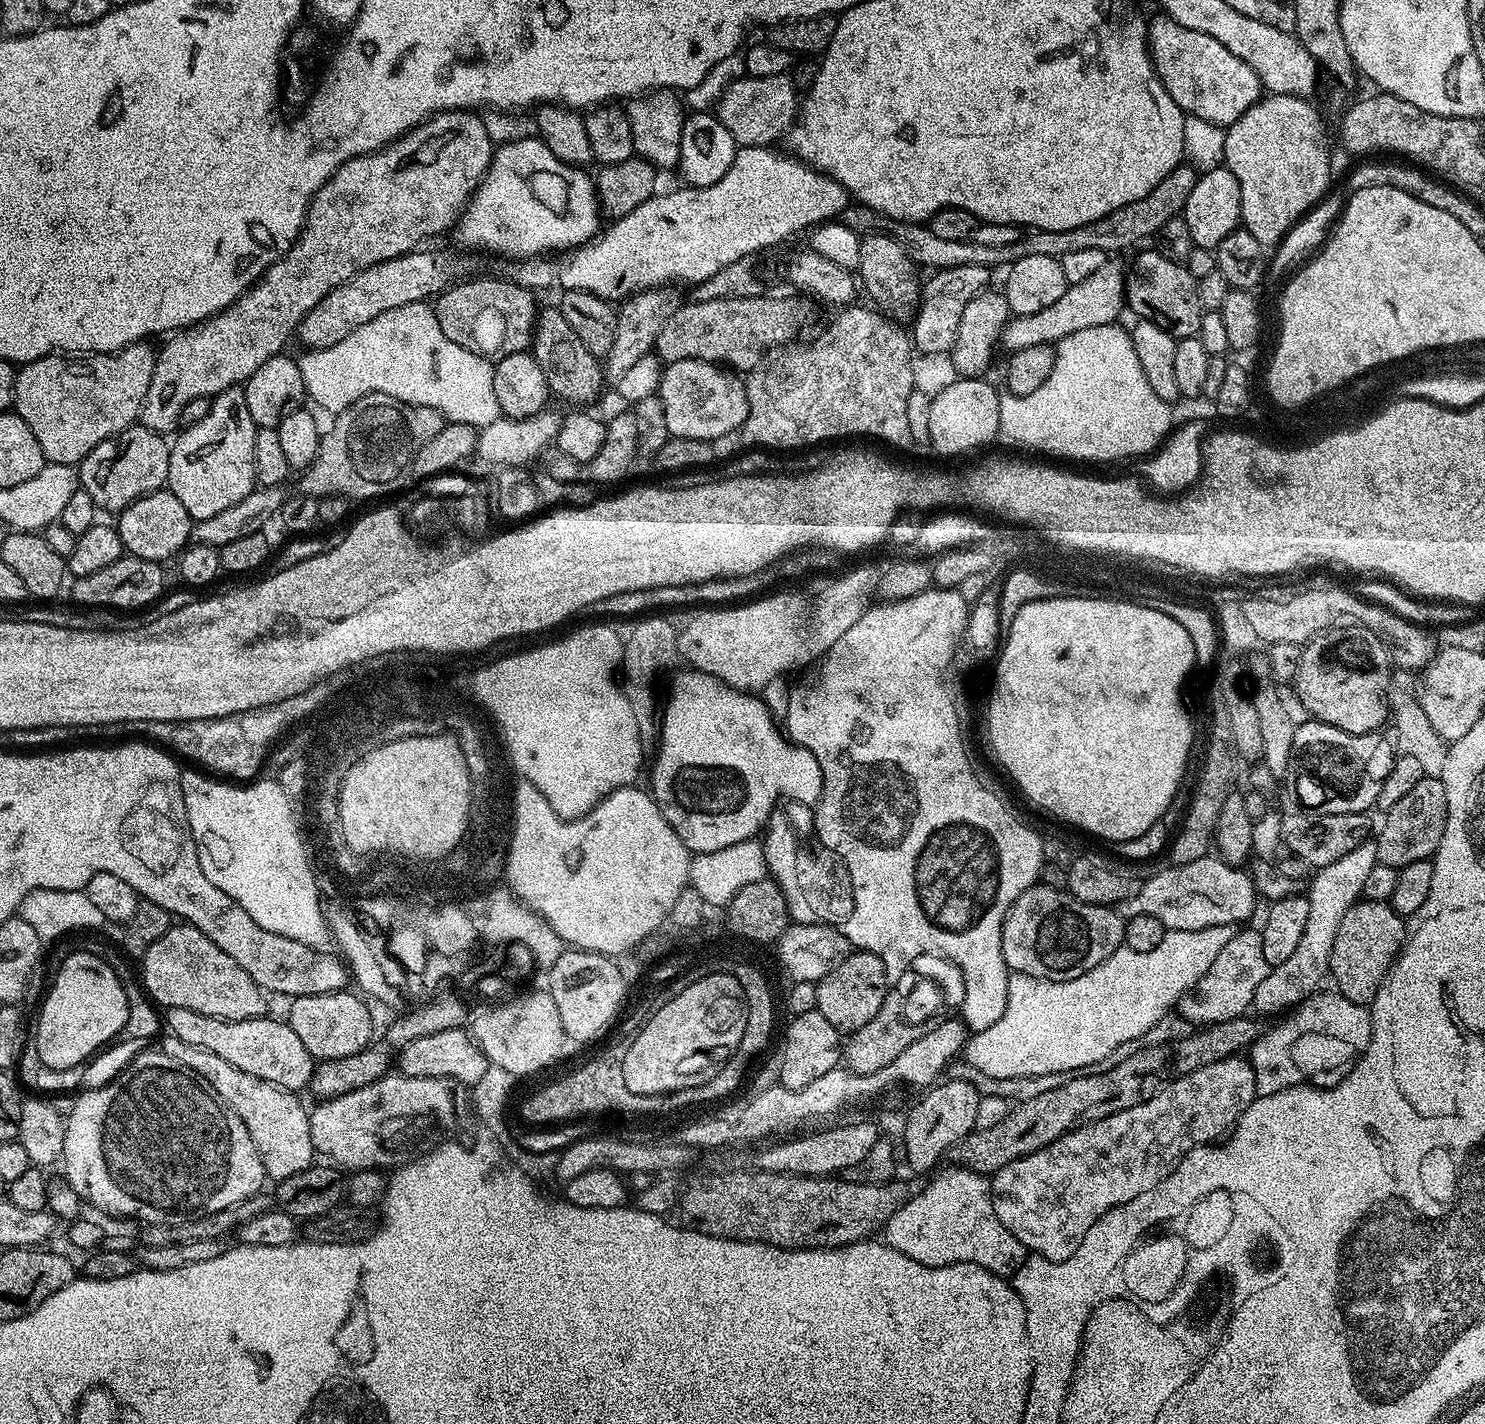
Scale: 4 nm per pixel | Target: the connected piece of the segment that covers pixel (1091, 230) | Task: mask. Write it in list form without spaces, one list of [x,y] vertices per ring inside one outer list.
[[[1181,164],[1171,171],[1145,198],[1119,207],[1118,210],[1111,211],[1110,214],[1098,218],[1095,222],[1068,231],[1031,231],[1029,233],[1031,240],[1038,242],[1035,252],[1057,258],[1062,254],[1070,254],[1071,251],[1088,249],[1102,250],[1105,254],[1116,254],[1116,251],[1124,250],[1146,237],[1149,239],[1166,221],[1183,211],[1185,202],[1194,188],[1197,175],[1197,169],[1193,165]]]

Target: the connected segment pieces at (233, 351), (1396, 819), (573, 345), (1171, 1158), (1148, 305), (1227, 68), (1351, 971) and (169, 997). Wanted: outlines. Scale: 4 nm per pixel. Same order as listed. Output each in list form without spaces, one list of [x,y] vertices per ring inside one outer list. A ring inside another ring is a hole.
[[[472,110],[439,112],[437,116],[425,120],[418,127],[409,130],[405,136],[400,136],[397,140],[392,141],[391,144],[385,144],[379,152],[368,152],[364,156],[356,156],[350,162],[343,164],[341,168],[337,168],[335,174],[318,190],[318,194],[312,197],[312,204],[308,208],[308,216],[304,220],[304,229],[300,232],[297,240],[292,243],[292,249],[286,255],[281,256],[279,260],[275,260],[268,267],[268,271],[247,292],[243,292],[229,308],[223,308],[216,316],[202,321],[201,324],[193,324],[190,328],[177,331],[169,339],[173,340],[164,349],[159,349],[156,365],[154,366],[154,374],[150,378],[150,390],[146,390],[144,405],[140,408],[139,423],[161,434],[169,434],[168,432],[172,431],[172,433],[175,433],[180,424],[182,406],[186,406],[186,402],[194,402],[194,398],[202,398],[203,396],[215,398],[218,393],[225,392],[228,388],[243,385],[244,381],[250,378],[250,374],[254,374],[254,370],[258,370],[258,366],[262,366],[262,362],[281,355],[287,349],[284,347],[287,346],[288,339],[291,336],[293,339],[297,335],[302,318],[310,310],[314,310],[314,306],[318,306],[318,302],[322,302],[322,298],[326,298],[326,294],[330,294],[330,290],[342,286],[342,282],[354,278],[357,272],[366,270],[371,264],[393,260],[399,256],[405,256],[407,252],[415,252],[423,245],[420,244],[423,240],[428,240],[431,236],[440,236],[447,228],[449,231],[455,225],[464,209],[468,207],[473,192],[476,191],[476,187],[480,184],[480,179],[484,177],[486,170],[492,165],[492,154],[494,151],[492,136],[488,133],[487,126],[476,116],[479,115]]]
[[[1425,774],[1422,782],[1414,786],[1394,806],[1383,813],[1384,825],[1374,836],[1376,859],[1386,866],[1394,866],[1398,870],[1410,866],[1414,862],[1431,861],[1438,850],[1438,842],[1442,842],[1442,830],[1446,830],[1446,786],[1439,775]]]
[[[541,307],[537,311],[530,351],[536,357],[538,366],[542,366],[546,386],[555,399],[557,396],[558,399],[572,404],[568,406],[592,406],[600,400],[606,384],[601,361],[594,354],[590,354],[586,346],[582,346],[582,338],[578,338],[578,334],[570,330],[570,325],[567,324],[566,318],[562,318],[559,307]]]
[[[1237,1054],[1210,1062],[1164,1084],[1162,1091],[1148,1100],[1076,1127],[1045,1148],[1002,1166],[990,1180],[994,1214],[998,1214],[1002,1226],[1006,1226],[1006,1230],[1010,1230],[1010,1234],[1014,1234],[1014,1238],[1018,1238],[1018,1242],[1022,1242],[1029,1253],[1044,1256],[1047,1260],[1070,1258],[1070,1254],[1082,1246],[1086,1230],[1090,1230],[1090,1226],[1094,1226],[1102,1214],[1158,1186],[1158,1182],[1175,1170],[1191,1148],[1219,1141],[1239,1120],[1246,1106],[1250,1106],[1250,1102],[1256,1098],[1251,1059]]]
[[[1149,248],[1137,256],[1133,270],[1129,269],[1125,275],[1125,301],[1139,319],[1153,320],[1176,339],[1194,336],[1200,331],[1204,313],[1198,302],[1196,282],[1187,265],[1167,259],[1156,249]]]
[[[1156,14],[1153,20],[1147,21],[1148,29],[1148,55],[1152,57],[1152,64],[1156,67],[1158,78],[1174,98],[1174,102],[1188,116],[1197,116],[1211,124],[1227,126],[1238,122],[1250,106],[1254,106],[1262,98],[1262,85],[1258,74],[1246,62],[1234,58],[1222,42],[1217,42],[1215,38],[1210,38],[1210,34],[1202,34],[1199,30],[1186,30],[1186,26],[1178,26],[1169,16]]]
[[[1357,901],[1343,915],[1334,938],[1328,969],[1336,984],[1335,991],[1352,1003],[1371,1005],[1407,939],[1408,926],[1405,924],[1405,919],[1387,901]]]
[[[180,922],[166,930],[166,934],[144,952],[142,963],[144,990],[161,1009],[195,1010],[197,1014],[223,1020],[249,1020],[269,1011],[269,997],[264,989],[257,986],[254,978],[250,978],[226,950],[218,950],[193,924]]]

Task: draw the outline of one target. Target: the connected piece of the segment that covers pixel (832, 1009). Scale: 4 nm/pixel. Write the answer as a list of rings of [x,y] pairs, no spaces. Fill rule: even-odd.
[[[863,950],[853,951],[834,970],[830,970],[816,984],[816,1011],[834,1026],[842,1034],[851,1034],[865,1026],[882,1007],[883,999],[886,998],[890,989],[890,977],[886,974],[886,966],[882,966],[882,958],[878,958],[873,952]]]

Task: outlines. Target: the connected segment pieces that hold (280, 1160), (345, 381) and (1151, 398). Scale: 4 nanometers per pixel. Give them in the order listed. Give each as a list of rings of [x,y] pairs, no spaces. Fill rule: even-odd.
[[[171,1034],[159,1041],[158,1048],[170,1058],[182,1062],[182,1066],[191,1072],[206,1078],[221,1100],[234,1110],[234,1114],[238,1114],[238,1118],[242,1118],[246,1130],[250,1130],[250,1138],[258,1150],[265,1177],[269,1181],[282,1181],[313,1166],[312,1156],[315,1157],[317,1151],[310,1138],[310,1112],[307,1107],[304,1109],[297,1093],[287,1092],[285,1088],[262,1078],[254,1078],[254,1074],[246,1074],[246,1070],[230,1066],[230,1062],[218,1058],[218,1054],[210,1054],[210,1050],[202,1050],[202,1046],[190,1046],[190,1042],[182,1042],[182,1038],[174,1038]]]
[[[419,300],[404,308],[386,310],[358,327],[354,333],[342,338],[328,348],[309,349],[297,361],[307,397],[324,409],[339,414],[358,398],[370,393],[386,394],[395,400],[418,406],[430,406],[444,415],[445,421],[454,424],[468,424],[471,428],[482,429],[490,422],[501,419],[498,397],[494,395],[494,364],[487,356],[466,350],[458,342],[450,342],[438,326],[436,309],[431,303]]]
[[[1119,323],[1094,326],[1078,330],[1056,341],[1056,361],[1050,378],[1029,396],[1013,396],[1000,401],[1000,432],[1016,444],[1037,448],[1040,452],[1053,452],[1056,456],[1069,456],[1072,460],[1120,460],[1123,456],[1151,453],[1174,428],[1169,405],[1146,382],[1138,354],[1134,354],[1132,337],[1120,329]]]

